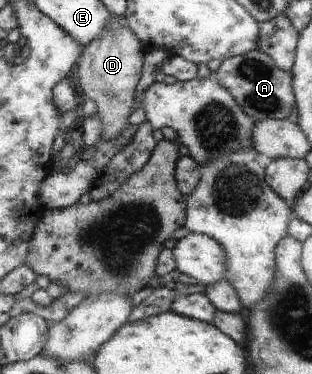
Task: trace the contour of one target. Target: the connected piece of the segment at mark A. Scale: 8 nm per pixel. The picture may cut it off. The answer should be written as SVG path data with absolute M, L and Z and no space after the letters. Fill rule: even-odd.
M257 50L223 59L213 76L254 121L287 120L291 107L295 106L291 74L279 70L269 56Z

